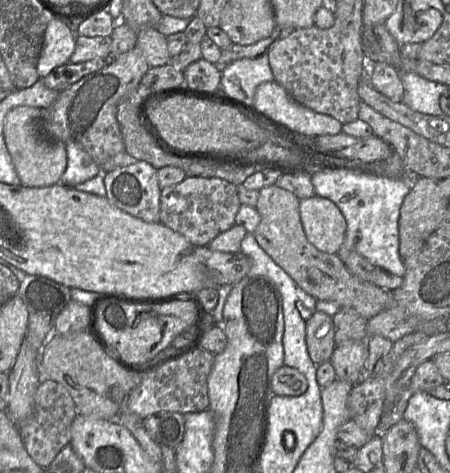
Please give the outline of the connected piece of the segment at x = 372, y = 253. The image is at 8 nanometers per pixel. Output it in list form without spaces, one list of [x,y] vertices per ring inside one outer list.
[[[343,167],[312,175],[311,182],[316,195],[334,202],[346,220],[346,237],[338,252],[344,263],[351,252],[356,252],[375,267],[404,278],[406,267],[399,255],[398,220],[402,202],[414,180],[416,179],[392,178],[380,173],[364,173],[360,169]]]

